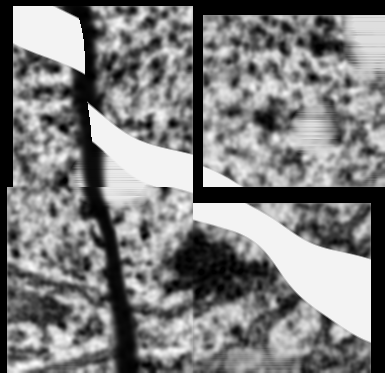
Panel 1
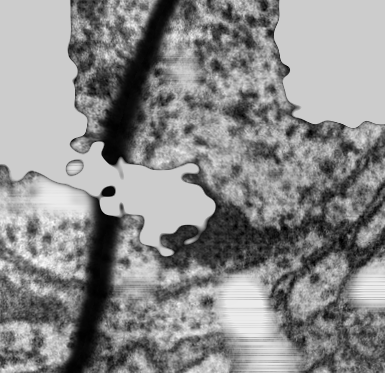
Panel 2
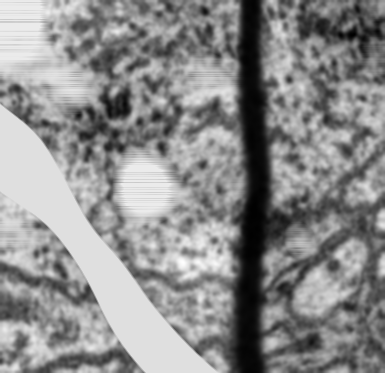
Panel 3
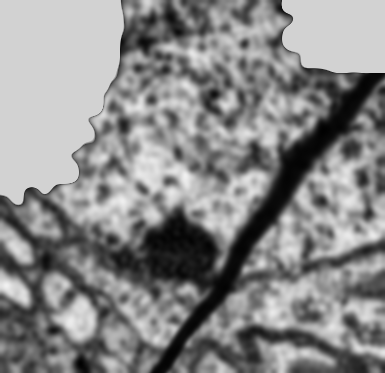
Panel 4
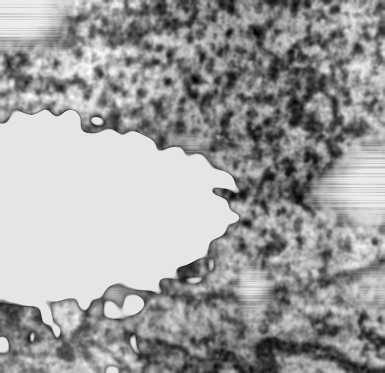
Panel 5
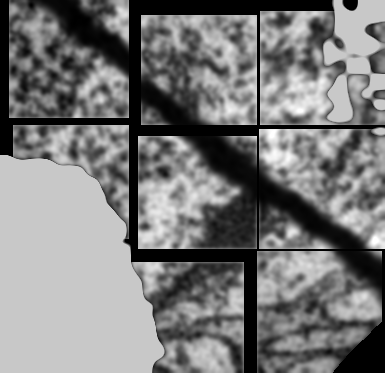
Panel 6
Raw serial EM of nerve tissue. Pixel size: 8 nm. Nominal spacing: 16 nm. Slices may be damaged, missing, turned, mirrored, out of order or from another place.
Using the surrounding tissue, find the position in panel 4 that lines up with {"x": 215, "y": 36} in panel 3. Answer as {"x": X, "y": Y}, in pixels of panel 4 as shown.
{"x": 237, "y": 71}

